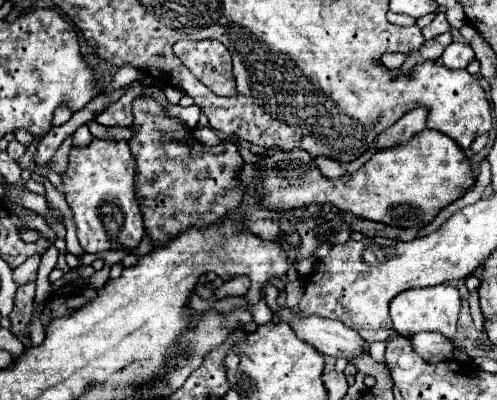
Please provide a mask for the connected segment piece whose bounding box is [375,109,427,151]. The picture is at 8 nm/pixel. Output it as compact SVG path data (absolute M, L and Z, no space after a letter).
M413 109L411 113L403 115L393 127L383 131L379 139L375 141L375 149L381 151L385 147L395 147L401 143L407 143L413 135L417 135L421 129L425 129L427 111L425 109Z

